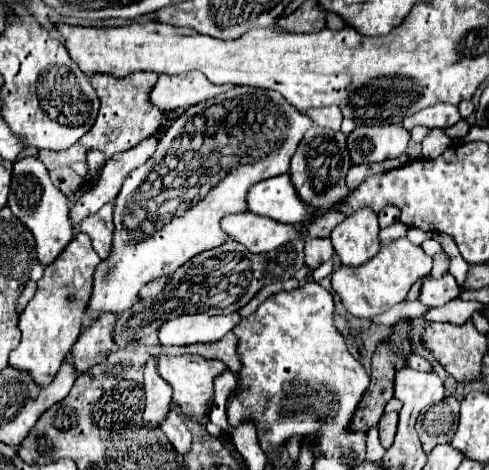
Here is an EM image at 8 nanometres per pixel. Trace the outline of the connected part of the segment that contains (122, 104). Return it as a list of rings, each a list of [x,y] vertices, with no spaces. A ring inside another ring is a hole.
[[[134,73],[134,75],[128,75],[126,79],[110,79],[108,75],[92,75],[90,83],[96,89],[98,99],[100,99],[100,113],[98,113],[94,127],[70,149],[40,151],[38,157],[42,159],[42,163],[50,171],[58,169],[58,167],[70,167],[78,175],[84,177],[88,173],[86,153],[90,149],[98,149],[106,157],[112,157],[114,153],[132,149],[134,145],[138,145],[140,141],[144,141],[148,137],[156,137],[160,141],[166,135],[168,127],[172,125],[174,115],[170,115],[168,111],[162,111],[150,103],[150,91],[154,89],[156,81],[158,81],[156,73]]]

